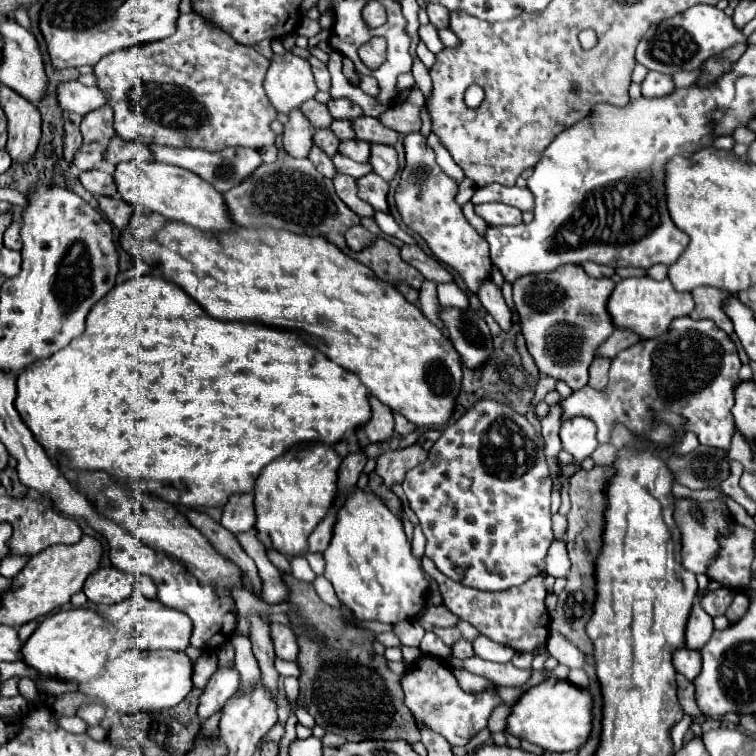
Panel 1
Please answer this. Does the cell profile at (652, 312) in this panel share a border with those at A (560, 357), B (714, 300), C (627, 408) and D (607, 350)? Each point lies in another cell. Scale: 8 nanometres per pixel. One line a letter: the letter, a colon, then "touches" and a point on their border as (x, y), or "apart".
A: touches (607, 305)
B: touches (693, 301)
C: touches (667, 328)
D: touches (630, 329)

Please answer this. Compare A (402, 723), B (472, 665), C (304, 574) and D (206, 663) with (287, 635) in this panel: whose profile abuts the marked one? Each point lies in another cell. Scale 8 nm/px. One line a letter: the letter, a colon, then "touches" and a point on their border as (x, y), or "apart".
A: touches (298, 647)
B: apart
C: apart
D: apart

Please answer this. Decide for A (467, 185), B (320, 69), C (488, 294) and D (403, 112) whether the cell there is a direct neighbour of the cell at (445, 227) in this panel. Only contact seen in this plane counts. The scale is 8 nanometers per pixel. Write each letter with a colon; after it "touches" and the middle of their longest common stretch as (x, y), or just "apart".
A: touches (455, 196)
B: apart
C: touches (480, 281)
D: touches (411, 133)

